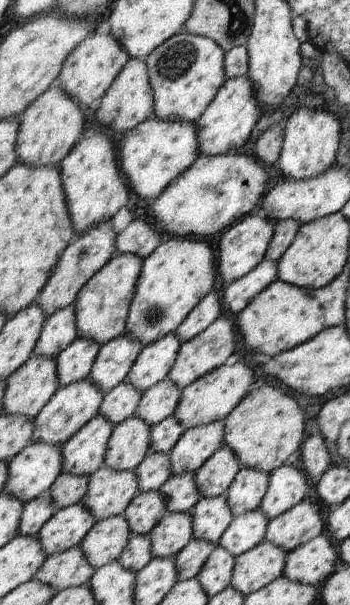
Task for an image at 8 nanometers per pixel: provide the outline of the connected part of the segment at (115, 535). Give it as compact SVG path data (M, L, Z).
M123 514L96 521L79 544L88 565L98 570L100 567L116 562L132 535L128 525Z

